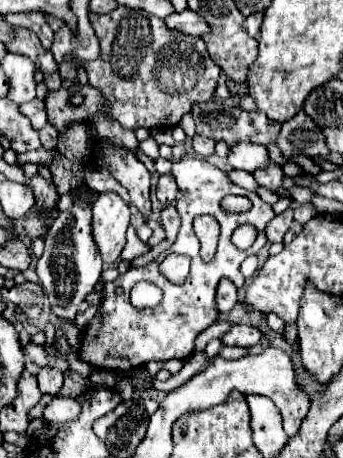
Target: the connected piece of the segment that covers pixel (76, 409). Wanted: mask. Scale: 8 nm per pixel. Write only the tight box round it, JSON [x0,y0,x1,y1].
[44,396,80,424]

